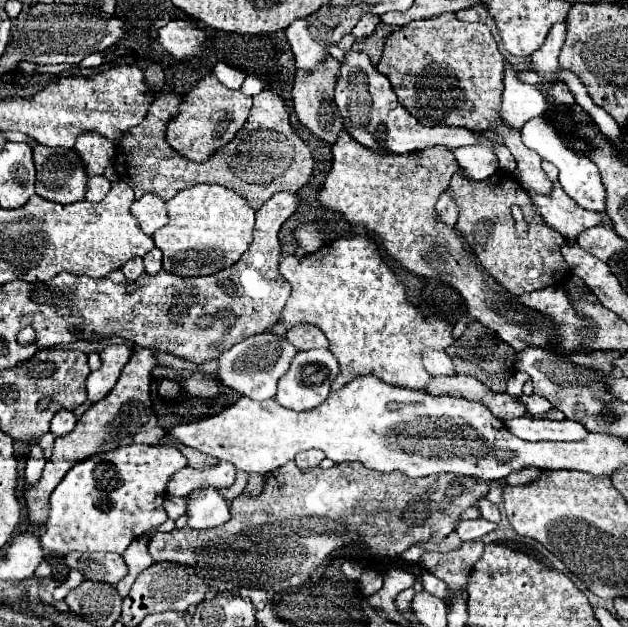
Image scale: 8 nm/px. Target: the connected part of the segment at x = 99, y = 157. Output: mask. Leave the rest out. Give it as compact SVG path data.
M83 131L83 135L79 135L75 143L75 149L83 157L89 177L101 175L115 157L115 143L111 143L105 135L99 135L97 131Z

